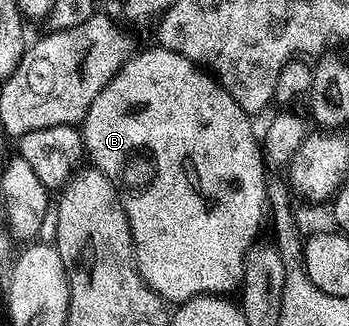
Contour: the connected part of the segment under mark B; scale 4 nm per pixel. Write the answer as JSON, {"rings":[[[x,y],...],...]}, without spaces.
{"rings":[[[154,45],[151,51],[140,51],[131,54],[130,60],[117,71],[112,81],[108,81],[108,85],[99,93],[96,101],[92,101],[85,119],[80,124],[85,154],[93,166],[110,178],[118,191],[134,242],[134,266],[142,274],[142,280],[162,300],[177,305],[197,295],[229,296],[229,291],[239,290],[245,269],[246,252],[255,246],[254,238],[257,237],[262,222],[266,223],[268,219],[265,191],[268,164],[260,146],[259,136],[258,139],[254,136],[254,127],[250,124],[251,116],[247,111],[240,109],[240,105],[219,85],[218,80],[198,64],[180,57],[180,53],[172,53],[161,45]]]}

